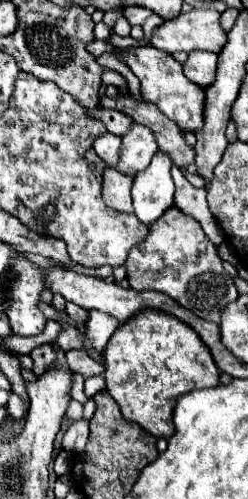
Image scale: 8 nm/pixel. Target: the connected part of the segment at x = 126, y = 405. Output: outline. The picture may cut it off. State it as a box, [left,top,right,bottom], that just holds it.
[104,310,220,438]

